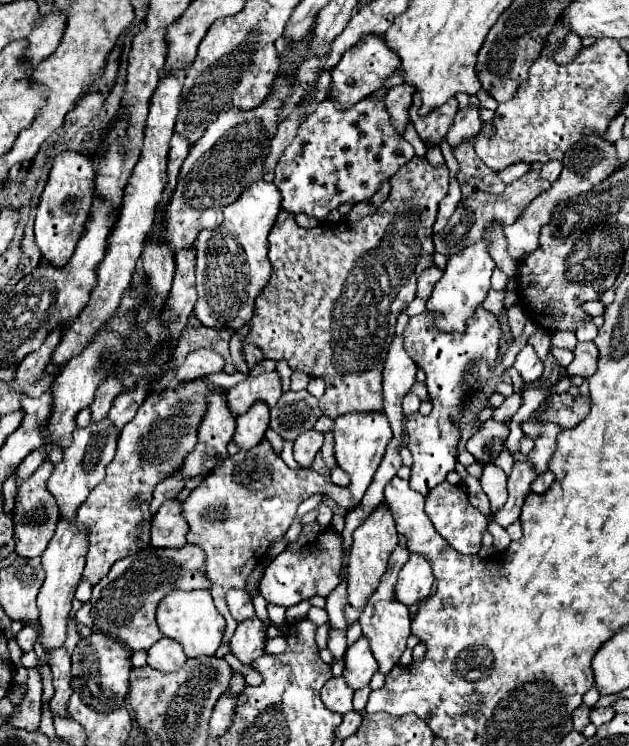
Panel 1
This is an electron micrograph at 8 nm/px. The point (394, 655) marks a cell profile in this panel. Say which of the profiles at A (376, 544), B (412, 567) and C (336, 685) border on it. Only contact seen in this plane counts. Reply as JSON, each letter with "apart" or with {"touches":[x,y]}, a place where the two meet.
{"A":{"touches":[379,582]},"B":{"touches":[396,583]},"C":"apart"}

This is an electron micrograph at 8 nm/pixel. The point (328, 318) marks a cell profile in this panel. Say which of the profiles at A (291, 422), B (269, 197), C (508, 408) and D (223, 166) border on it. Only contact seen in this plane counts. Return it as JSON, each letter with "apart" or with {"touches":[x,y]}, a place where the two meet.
{"A":{"touches":[319,408]},"B":{"touches":[271,266]},"C":"apart","D":"apart"}

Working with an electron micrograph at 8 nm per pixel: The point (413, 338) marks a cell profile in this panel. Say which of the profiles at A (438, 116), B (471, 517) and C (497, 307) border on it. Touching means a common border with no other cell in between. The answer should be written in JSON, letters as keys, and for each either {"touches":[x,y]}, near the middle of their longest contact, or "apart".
{"A":"apart","B":{"touches":[435,486]},"C":{"touches":[490,312]}}

